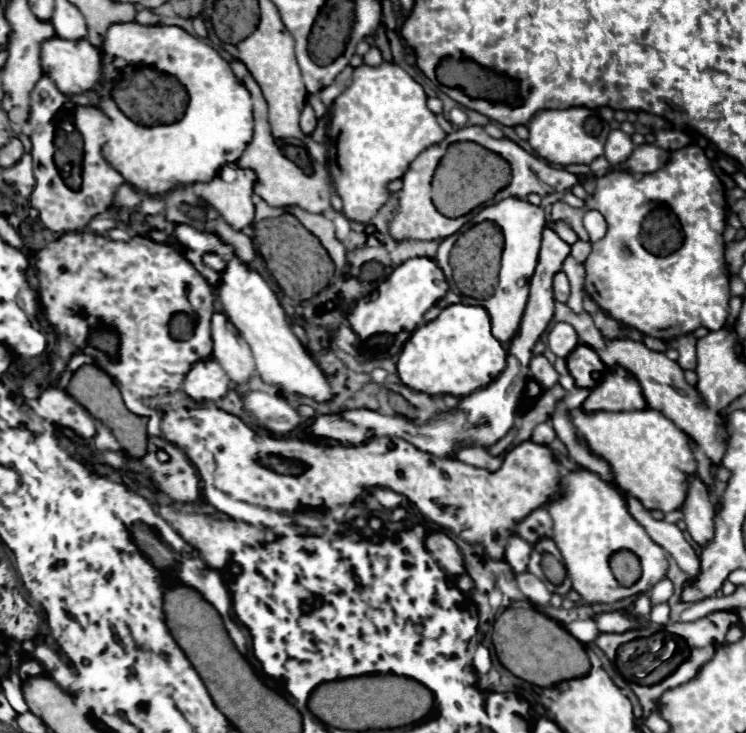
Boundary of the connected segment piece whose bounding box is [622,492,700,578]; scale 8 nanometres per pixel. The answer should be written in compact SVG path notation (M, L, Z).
M622 492L622 494L624 494L630 516L634 516L634 520L648 532L648 536L658 546L662 546L690 578L694 578L700 570L700 562L698 562L698 556L694 554L692 546L686 542L684 534L680 532L680 528L676 524L652 518L652 514L646 508L642 508L640 500L634 500L634 496L626 496L626 492Z

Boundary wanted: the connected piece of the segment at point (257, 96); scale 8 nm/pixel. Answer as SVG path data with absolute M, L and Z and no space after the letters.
M246 86L248 92L252 94L254 100L254 138L244 150L242 158L238 160L240 168L250 168L256 174L256 184L254 184L254 194L258 194L266 204L274 208L282 206L300 206L308 212L314 214L324 214L330 208L330 188L328 188L328 176L314 172L312 176L304 174L292 160L284 158L278 142L270 134L270 124L268 124L268 110L266 110L266 100L260 92L260 86Z

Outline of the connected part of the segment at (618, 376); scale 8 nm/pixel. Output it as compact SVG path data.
M610 366L602 384L590 392L582 408L586 408L586 412L644 410L646 400L640 384L634 380L634 376L630 376L630 372L626 372L622 366Z

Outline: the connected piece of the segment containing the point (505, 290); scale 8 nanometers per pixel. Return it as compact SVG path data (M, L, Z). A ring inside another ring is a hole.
M506 198L494 206L488 206L478 212L471 220L472 224L479 224L483 221L496 222L502 232L504 232L504 252L501 257L500 282L498 288L494 292L492 298L488 300L472 300L472 298L464 298L464 302L468 304L478 304L482 306L492 322L492 336L502 344L508 346L512 342L512 338L518 334L520 322L522 322L522 314L526 308L526 300L528 300L528 282L534 274L536 268L536 260L538 260L538 250L540 250L540 240L542 240L542 232L544 232L544 210L538 206L532 206L526 200L518 200L518 198Z

